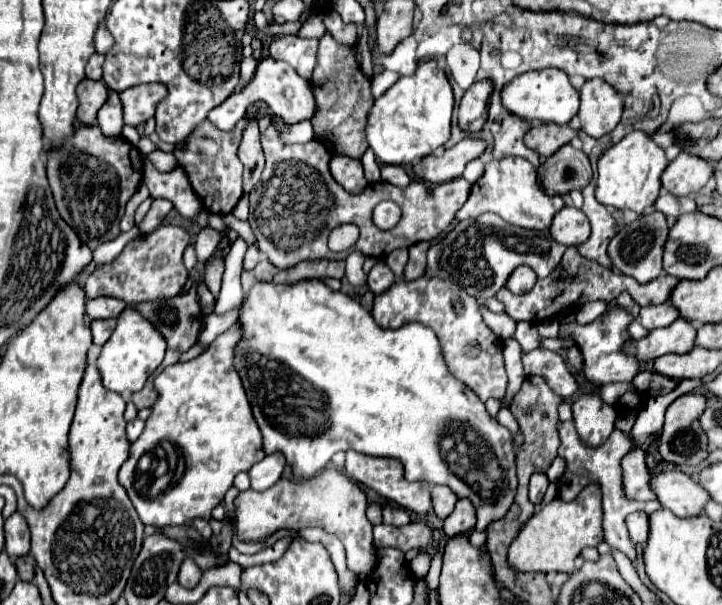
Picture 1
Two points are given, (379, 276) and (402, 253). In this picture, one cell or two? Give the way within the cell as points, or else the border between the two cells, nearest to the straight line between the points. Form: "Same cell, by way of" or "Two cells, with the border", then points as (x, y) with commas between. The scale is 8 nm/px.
Two cells, with the border (382, 259), (388, 265), (388, 268), (390, 268), (390, 270), (392, 270), (392, 272), (397, 276), (398, 280)

